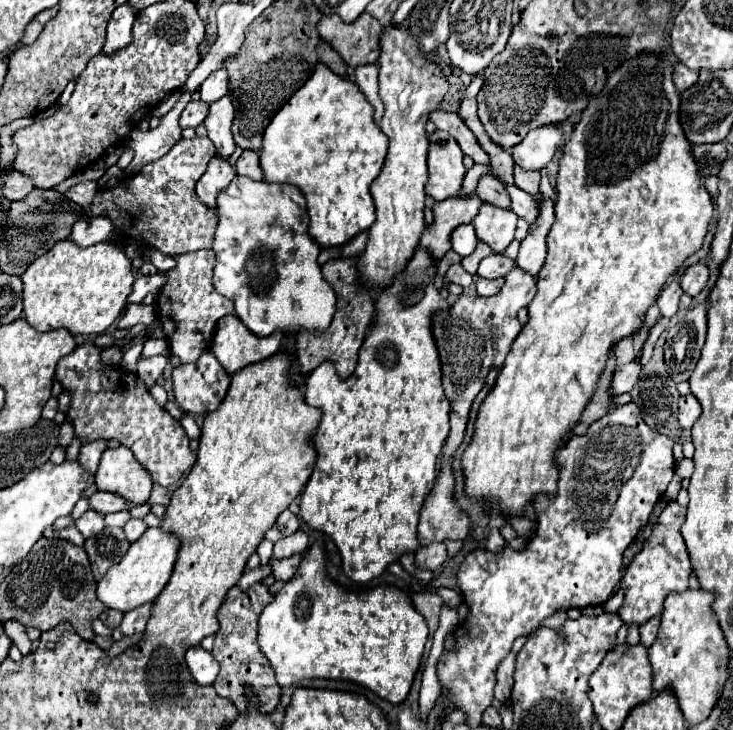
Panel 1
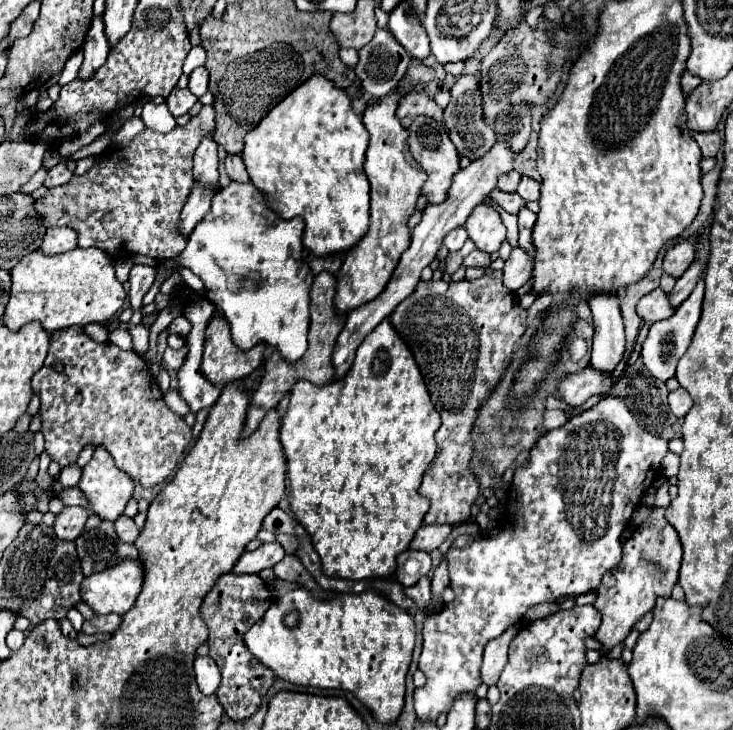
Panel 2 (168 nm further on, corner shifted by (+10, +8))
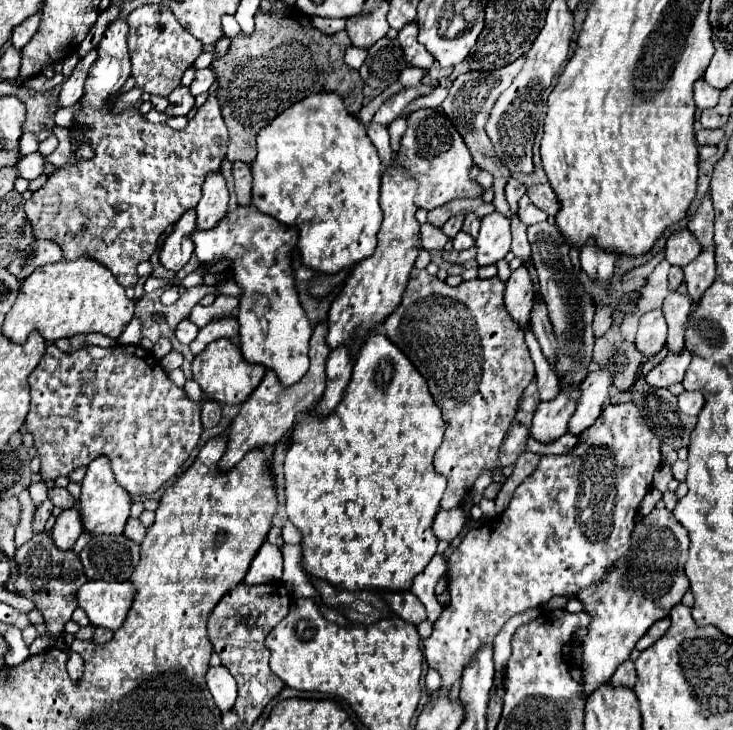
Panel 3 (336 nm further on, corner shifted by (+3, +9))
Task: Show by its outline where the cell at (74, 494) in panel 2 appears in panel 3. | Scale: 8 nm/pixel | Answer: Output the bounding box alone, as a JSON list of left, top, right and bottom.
[49,488,77,508]

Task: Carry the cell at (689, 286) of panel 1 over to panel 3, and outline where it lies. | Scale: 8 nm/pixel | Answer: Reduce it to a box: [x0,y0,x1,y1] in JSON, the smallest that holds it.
[665,230,701,266]

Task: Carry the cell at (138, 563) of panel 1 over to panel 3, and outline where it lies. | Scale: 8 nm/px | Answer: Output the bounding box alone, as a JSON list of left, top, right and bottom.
[77,582,135,632]

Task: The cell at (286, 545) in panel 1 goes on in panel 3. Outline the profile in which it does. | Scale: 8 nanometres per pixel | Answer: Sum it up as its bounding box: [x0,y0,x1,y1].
[245,542,283,586]

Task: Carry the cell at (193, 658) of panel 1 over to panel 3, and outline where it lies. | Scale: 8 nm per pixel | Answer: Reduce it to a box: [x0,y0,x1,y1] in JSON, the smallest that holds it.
[207,666,237,712]

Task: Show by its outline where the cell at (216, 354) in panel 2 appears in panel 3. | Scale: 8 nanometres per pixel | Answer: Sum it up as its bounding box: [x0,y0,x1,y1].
[193,338,265,404]

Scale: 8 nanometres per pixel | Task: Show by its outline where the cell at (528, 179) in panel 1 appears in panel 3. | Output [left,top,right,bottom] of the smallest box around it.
[527,184,559,216]

